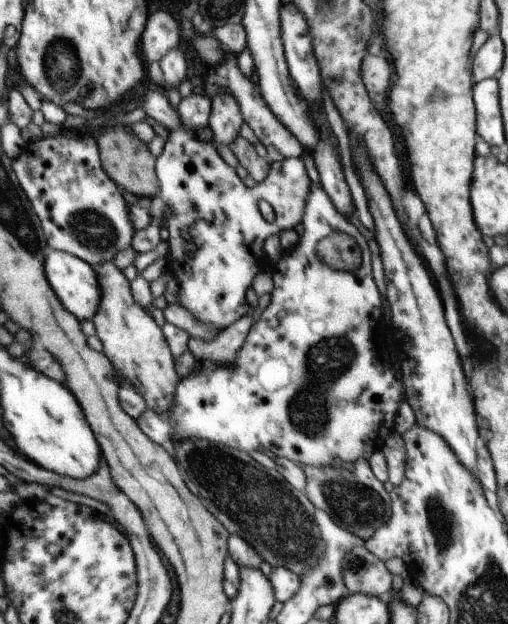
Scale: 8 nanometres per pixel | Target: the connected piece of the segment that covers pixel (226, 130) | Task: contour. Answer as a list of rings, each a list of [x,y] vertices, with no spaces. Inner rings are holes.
[[[219,89],[210,99],[208,126],[213,134],[213,143],[231,144],[238,136],[243,122],[235,97]]]

